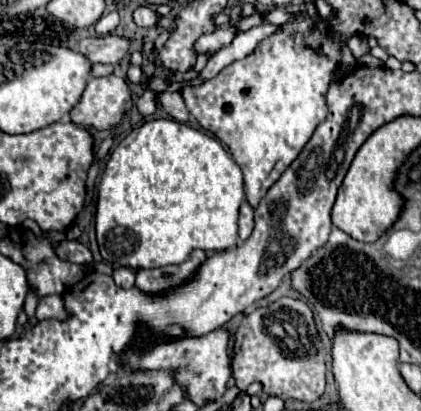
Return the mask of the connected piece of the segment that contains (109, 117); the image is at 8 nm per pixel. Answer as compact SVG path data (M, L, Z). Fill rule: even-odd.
M112 73L90 79L80 103L70 111L70 119L82 127L110 129L120 123L130 107L130 83Z

